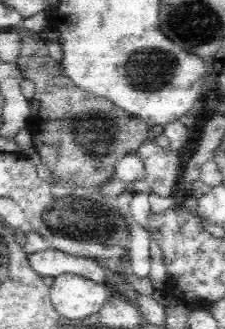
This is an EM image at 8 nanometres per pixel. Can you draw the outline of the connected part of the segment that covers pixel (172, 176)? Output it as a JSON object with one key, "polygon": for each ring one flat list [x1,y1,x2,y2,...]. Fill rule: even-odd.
{"polygon":[[149,140,137,152,144,163,143,180,151,189,150,193,165,199,172,198,182,166,179,154,168,147,160,148]]}

